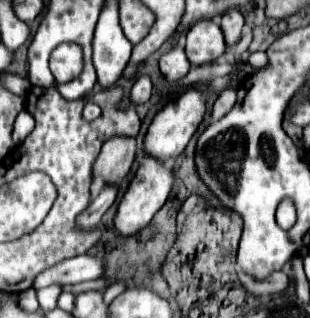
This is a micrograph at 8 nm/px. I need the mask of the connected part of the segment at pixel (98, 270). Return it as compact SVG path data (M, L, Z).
M82 254L76 258L68 258L58 266L52 266L42 274L38 274L34 280L34 288L46 288L50 284L66 286L66 284L84 282L84 280L94 280L104 276L104 270L106 270L106 264L102 258Z

